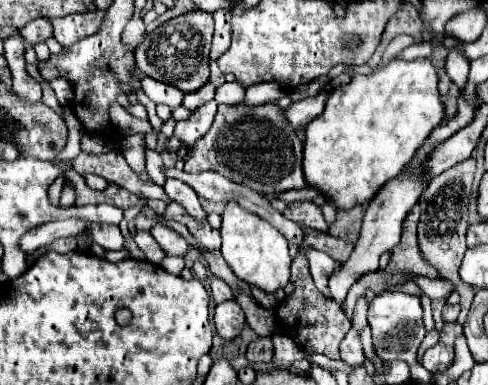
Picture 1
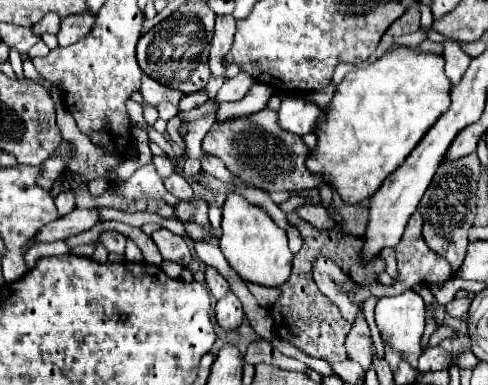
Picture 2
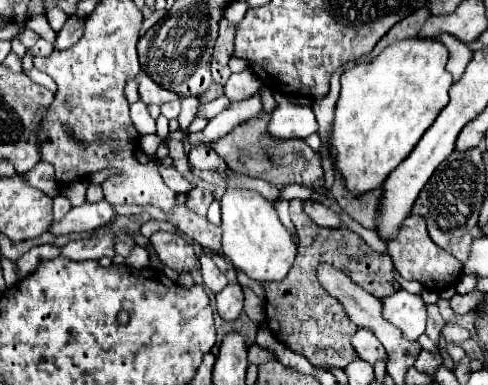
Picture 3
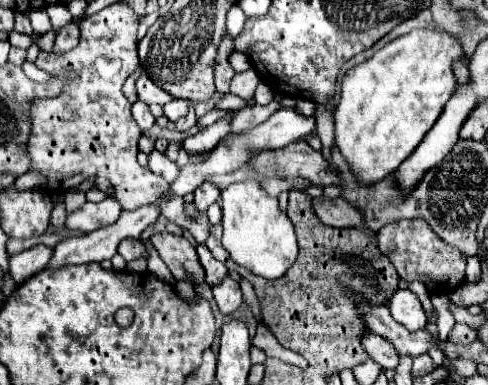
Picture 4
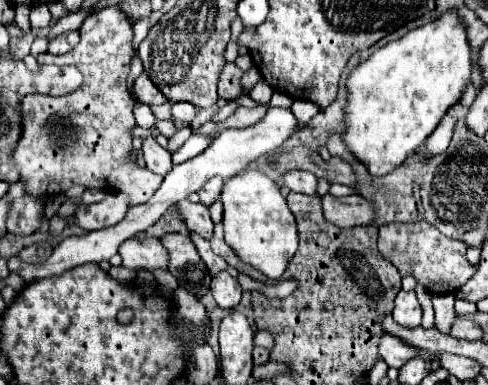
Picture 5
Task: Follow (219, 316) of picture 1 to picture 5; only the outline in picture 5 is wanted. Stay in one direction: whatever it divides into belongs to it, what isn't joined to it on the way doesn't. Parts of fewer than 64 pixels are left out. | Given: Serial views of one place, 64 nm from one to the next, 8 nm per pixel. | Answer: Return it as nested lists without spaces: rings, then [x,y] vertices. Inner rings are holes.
[[[220,272],[220,274],[212,280],[210,290],[212,290],[212,296],[214,296],[214,300],[218,302],[218,306],[224,308],[224,310],[236,308],[238,302],[240,302],[240,298],[242,298],[240,284],[238,284],[236,278],[232,278],[228,272]]]

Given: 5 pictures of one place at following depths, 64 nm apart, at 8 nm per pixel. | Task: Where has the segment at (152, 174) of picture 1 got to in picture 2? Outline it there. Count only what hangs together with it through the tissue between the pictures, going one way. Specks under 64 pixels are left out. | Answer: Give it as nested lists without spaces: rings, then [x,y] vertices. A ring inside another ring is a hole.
[[[153,156],[152,163],[163,180],[175,171],[175,166],[165,157]]]

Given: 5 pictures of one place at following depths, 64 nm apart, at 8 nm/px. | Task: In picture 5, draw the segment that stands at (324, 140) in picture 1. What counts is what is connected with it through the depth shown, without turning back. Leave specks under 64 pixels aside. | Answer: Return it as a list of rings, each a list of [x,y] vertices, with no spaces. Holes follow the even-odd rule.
[[[448,12],[442,18],[436,18],[416,30],[410,30],[406,36],[388,42],[386,46],[378,48],[368,60],[360,62],[346,80],[346,128],[342,130],[346,148],[368,168],[372,176],[384,176],[392,172],[408,156],[412,156],[416,148],[424,144],[424,140],[434,132],[436,124],[444,118],[446,110],[456,104],[456,100],[460,100],[470,74],[472,58],[466,40],[466,28],[454,12]]]

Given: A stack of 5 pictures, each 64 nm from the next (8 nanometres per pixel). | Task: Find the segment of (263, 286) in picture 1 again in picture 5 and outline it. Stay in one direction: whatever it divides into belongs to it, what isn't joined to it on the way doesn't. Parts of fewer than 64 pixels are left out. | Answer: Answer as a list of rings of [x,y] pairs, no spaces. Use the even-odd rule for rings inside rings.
[[[248,170],[224,182],[224,240],[236,252],[236,256],[260,270],[264,276],[278,280],[298,248],[296,220],[280,194],[280,188],[260,170]]]

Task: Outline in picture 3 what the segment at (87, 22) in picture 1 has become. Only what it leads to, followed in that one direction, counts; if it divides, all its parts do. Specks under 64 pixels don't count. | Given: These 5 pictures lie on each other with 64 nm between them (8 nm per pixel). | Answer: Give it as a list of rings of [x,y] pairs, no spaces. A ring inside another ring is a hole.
[[[70,16],[64,24],[64,28],[58,32],[58,38],[56,38],[56,50],[66,50],[70,48],[72,44],[76,44],[80,40],[80,36],[84,34],[84,18],[78,18],[78,16]]]

